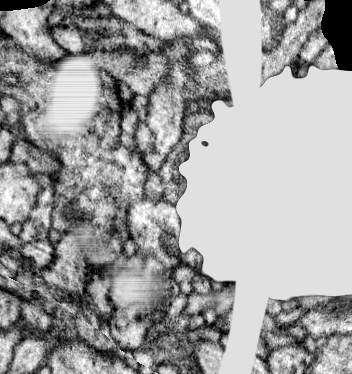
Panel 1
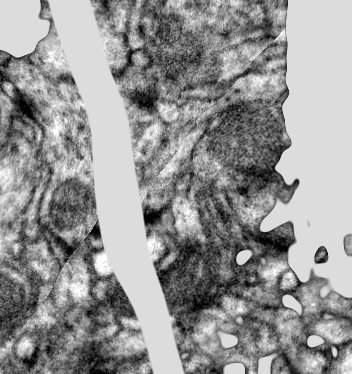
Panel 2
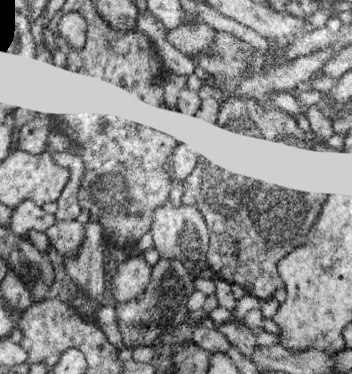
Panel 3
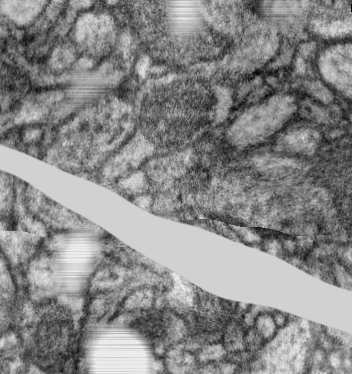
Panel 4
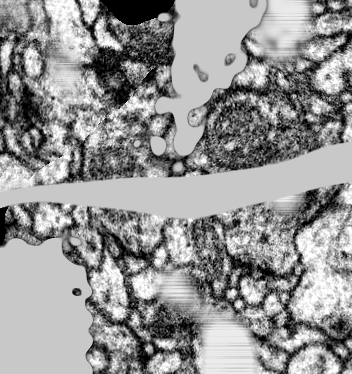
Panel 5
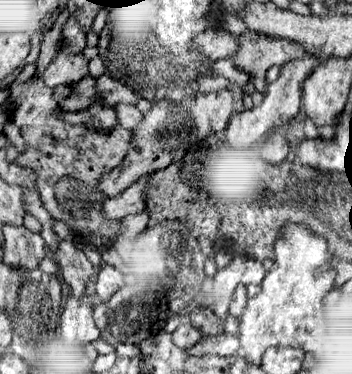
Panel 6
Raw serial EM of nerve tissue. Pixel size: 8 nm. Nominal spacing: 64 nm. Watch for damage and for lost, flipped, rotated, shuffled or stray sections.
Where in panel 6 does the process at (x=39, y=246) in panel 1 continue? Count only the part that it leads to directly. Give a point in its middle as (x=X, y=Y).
(x=77, y=269)

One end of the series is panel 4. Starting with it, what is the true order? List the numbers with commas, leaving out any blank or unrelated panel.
4, 6, 2, 5, 3, 1

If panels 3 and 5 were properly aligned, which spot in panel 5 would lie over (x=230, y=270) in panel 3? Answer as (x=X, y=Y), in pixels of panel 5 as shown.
(x=246, y=254)

